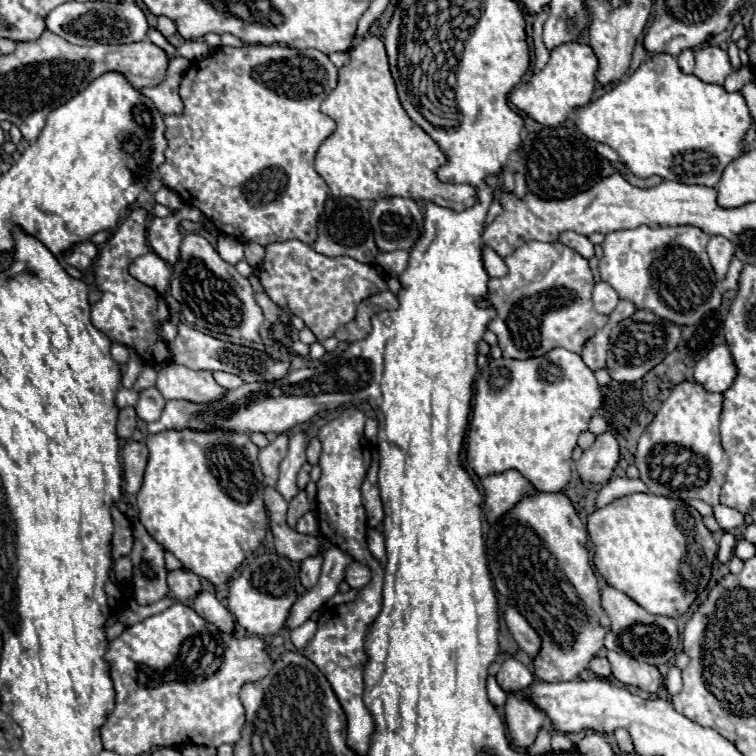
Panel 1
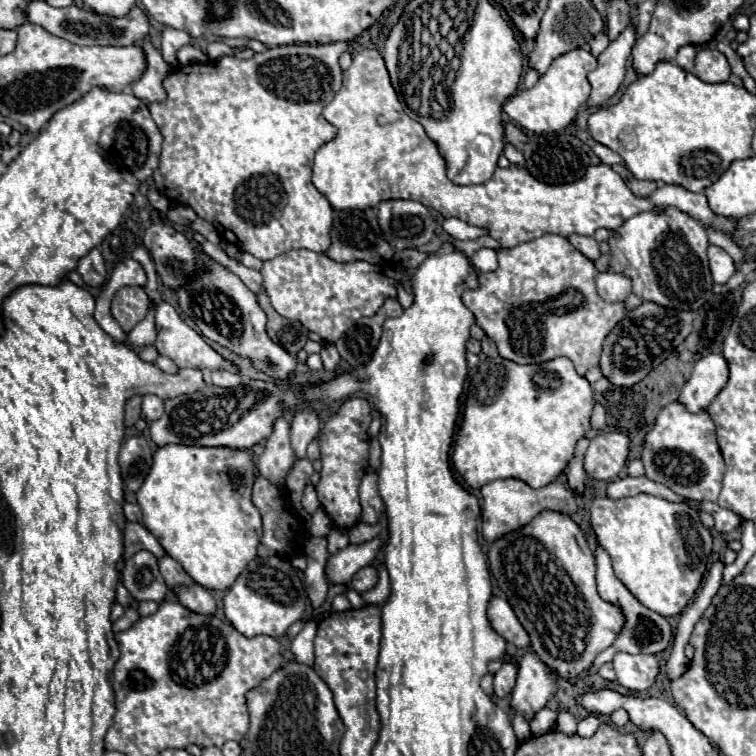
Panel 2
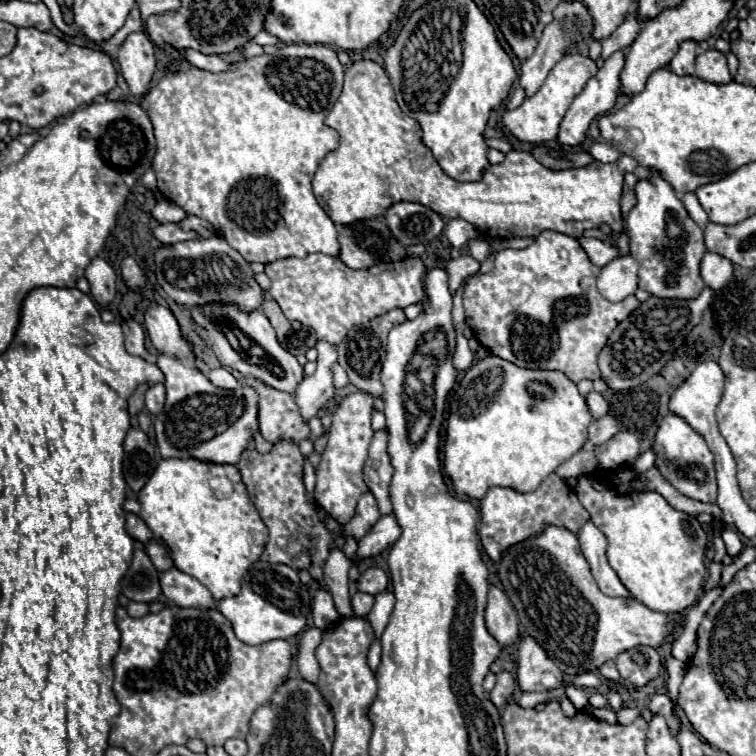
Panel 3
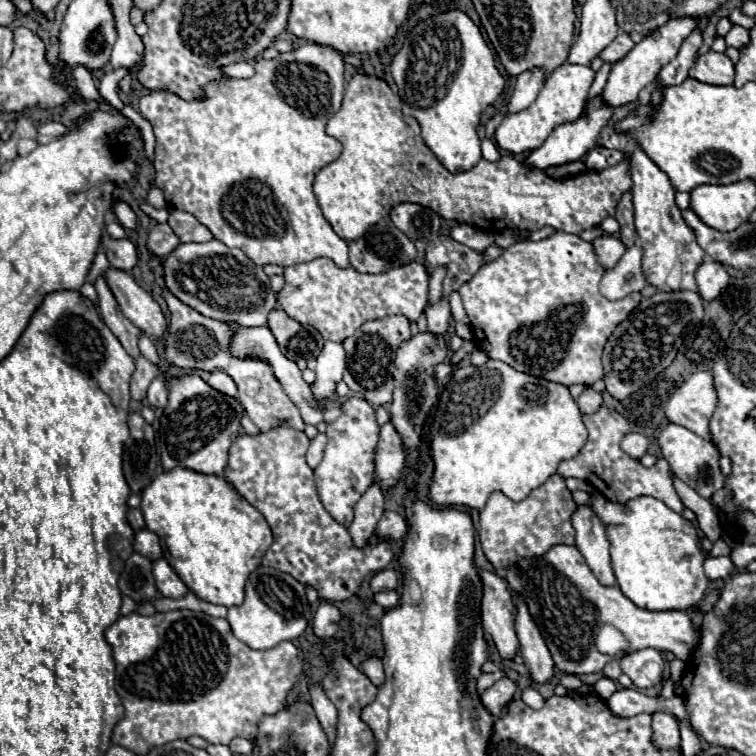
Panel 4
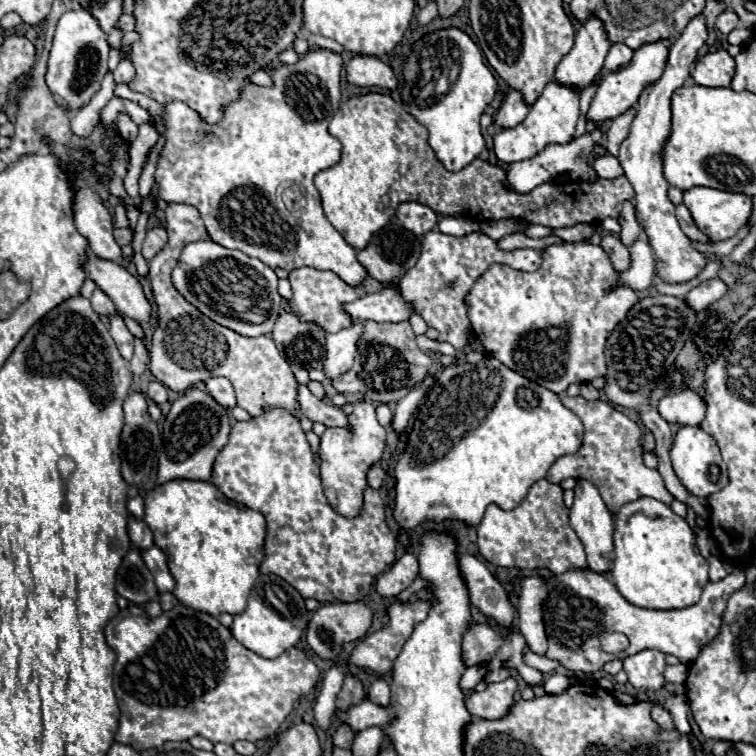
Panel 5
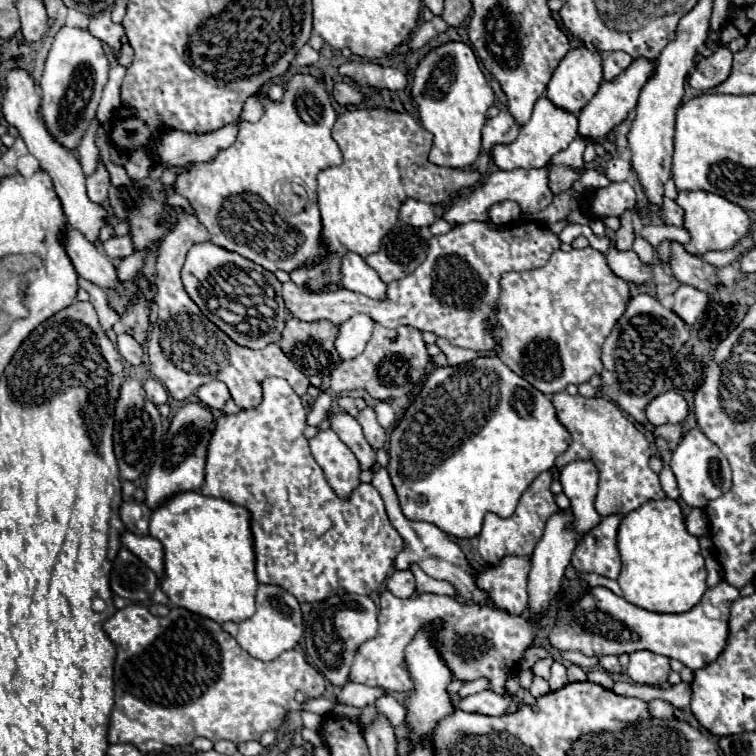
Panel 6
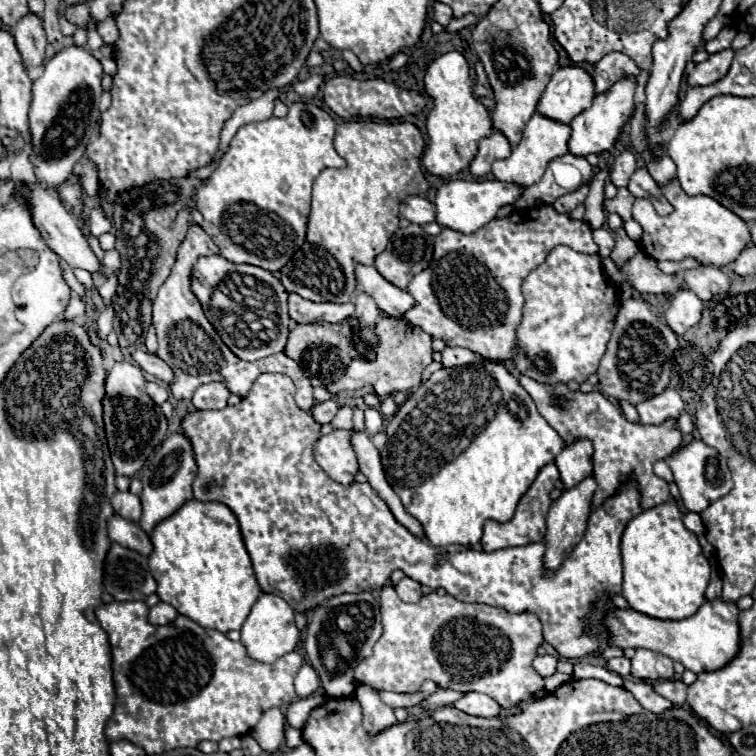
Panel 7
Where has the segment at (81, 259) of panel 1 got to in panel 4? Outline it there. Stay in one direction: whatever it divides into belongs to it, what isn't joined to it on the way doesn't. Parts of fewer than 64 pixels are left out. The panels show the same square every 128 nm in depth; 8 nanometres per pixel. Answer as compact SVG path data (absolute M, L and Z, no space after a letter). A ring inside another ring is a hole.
M100 276L98 282L96 282L96 292L98 292L98 306L100 306L100 314L102 314L102 320L104 324L112 330L112 334L120 340L122 348L132 356L136 358L140 352L138 352L138 334L140 334L140 328L136 328L124 314L122 310L118 308L110 288L106 286L104 278Z

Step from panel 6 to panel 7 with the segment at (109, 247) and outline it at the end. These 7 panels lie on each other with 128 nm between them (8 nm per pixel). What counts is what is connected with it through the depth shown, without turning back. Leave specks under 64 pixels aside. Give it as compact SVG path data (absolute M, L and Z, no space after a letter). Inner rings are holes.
M108 250L104 256L104 266L102 266L102 274L106 278L110 278L112 274L116 274L120 270L120 254L116 250Z

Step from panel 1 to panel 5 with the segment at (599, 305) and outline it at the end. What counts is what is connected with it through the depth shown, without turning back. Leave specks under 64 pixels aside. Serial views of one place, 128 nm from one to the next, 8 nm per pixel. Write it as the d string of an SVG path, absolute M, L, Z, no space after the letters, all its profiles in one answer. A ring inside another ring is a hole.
M636 240L630 246L632 264L628 272L620 274L620 282L630 286L632 290L648 290L652 284L652 278L656 276L656 260L650 244L646 240Z

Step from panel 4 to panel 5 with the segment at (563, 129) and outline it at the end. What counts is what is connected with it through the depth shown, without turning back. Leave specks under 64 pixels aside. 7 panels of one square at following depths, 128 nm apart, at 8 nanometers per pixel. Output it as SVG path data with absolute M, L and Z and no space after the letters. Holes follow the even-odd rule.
M594 130L592 134L584 134L580 138L574 138L566 146L552 144L552 146L544 148L544 152L540 152L540 156L534 156L532 160L522 160L522 162L510 164L506 170L506 182L504 182L506 188L516 194L530 194L536 186L552 182L558 174L572 174L572 180L594 182L598 176L596 176L594 168L588 164L588 156L592 154L592 148L600 140L600 136L602 136L602 132Z

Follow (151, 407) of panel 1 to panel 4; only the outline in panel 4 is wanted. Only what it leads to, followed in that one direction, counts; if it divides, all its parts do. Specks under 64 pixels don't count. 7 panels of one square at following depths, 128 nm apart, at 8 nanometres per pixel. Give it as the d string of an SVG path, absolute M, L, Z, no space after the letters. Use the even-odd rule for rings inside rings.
M160 378L152 380L146 398L148 398L150 406L154 406L154 408L162 408L162 406L166 406L166 402L168 402L168 392L166 392L166 386L164 386L164 382L162 382Z

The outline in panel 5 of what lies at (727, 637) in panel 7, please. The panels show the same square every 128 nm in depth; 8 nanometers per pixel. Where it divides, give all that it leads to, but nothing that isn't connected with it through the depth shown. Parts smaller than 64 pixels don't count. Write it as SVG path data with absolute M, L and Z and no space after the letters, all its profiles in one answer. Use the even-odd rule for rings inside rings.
M738 564L732 574L718 582L708 582L704 586L700 602L682 610L648 610L630 604L616 586L598 572L566 572L564 576L546 578L550 586L550 596L544 604L544 622L548 634L548 658L558 660L566 670L572 672L596 672L610 658L618 654L608 654L600 646L600 636L604 632L620 632L628 638L630 646L622 652L624 658L628 654L636 654L646 648L660 650L664 654L676 656L682 664L696 660L700 650L708 646L720 632L722 614L726 610L726 600L732 592L744 586L744 564Z

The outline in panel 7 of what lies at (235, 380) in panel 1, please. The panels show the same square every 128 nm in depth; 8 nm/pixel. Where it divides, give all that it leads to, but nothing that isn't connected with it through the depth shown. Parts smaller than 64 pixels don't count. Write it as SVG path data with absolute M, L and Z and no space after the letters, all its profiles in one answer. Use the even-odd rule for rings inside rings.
M210 382L210 384L202 384L194 396L192 396L192 404L198 410L222 410L226 408L230 398L230 392L224 384L220 382Z

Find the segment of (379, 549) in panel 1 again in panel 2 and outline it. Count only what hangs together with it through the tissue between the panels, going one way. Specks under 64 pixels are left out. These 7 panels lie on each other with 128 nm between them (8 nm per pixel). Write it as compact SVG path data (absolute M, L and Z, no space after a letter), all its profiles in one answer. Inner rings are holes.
M380 568L380 580L378 580L378 584L376 584L372 590L364 592L362 598L364 598L368 604L374 604L374 606L378 606L378 608L382 608L382 606L388 602L388 598L390 598L390 580L388 580L386 568Z

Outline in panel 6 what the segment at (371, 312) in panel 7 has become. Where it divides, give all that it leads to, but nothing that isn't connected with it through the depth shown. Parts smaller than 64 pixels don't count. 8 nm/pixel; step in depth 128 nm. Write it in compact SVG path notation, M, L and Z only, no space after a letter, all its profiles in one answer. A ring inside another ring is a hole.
M356 314L348 318L344 324L340 324L340 332L334 344L342 360L350 360L352 356L358 356L366 348L372 336L372 326L374 320L366 314Z

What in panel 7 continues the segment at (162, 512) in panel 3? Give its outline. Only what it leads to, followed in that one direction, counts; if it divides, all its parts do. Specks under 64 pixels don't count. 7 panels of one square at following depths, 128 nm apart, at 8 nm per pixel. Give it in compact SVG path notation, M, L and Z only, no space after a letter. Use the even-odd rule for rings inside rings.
M198 500L186 502L176 514L162 520L150 534L152 540L152 554L150 558L150 572L158 584L158 598L178 610L178 614L194 620L202 628L218 630L228 634L230 630L240 630L246 616L250 614L254 602L260 598L262 590L252 570L250 556L244 548L238 520L224 504L204 504Z

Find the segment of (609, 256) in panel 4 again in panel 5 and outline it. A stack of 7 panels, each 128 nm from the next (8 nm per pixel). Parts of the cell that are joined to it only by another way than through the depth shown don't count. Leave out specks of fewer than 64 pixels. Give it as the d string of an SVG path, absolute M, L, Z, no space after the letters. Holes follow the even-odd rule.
M608 234L608 236L602 238L602 244L600 244L600 246L606 250L606 254L610 256L612 266L614 266L618 272L624 272L624 270L630 268L630 252L628 252L628 248L620 242L620 238Z

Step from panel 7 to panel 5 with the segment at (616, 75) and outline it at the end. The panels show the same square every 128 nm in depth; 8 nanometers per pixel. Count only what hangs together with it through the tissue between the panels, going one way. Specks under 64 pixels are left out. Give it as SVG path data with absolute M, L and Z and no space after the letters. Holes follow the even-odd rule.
M612 44L604 62L604 70L606 72L616 72L622 66L628 66L632 60L632 50L624 44Z

